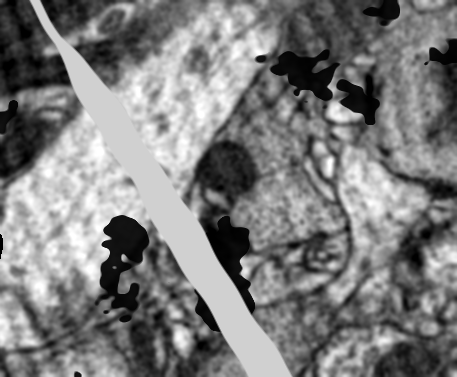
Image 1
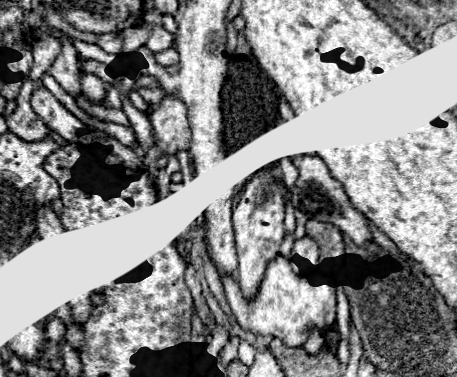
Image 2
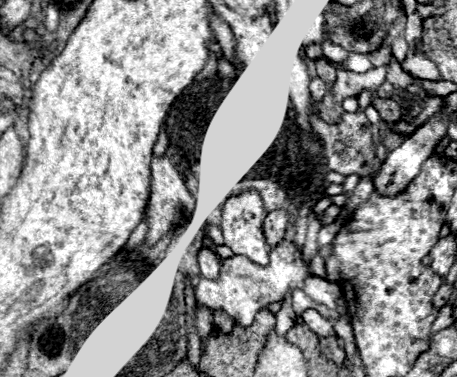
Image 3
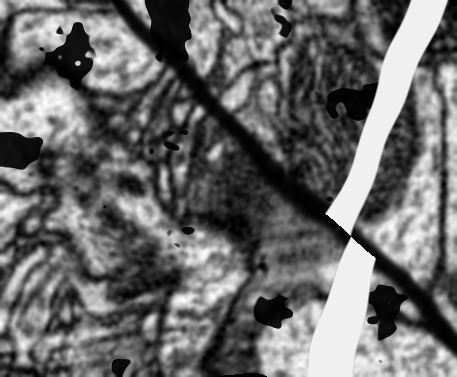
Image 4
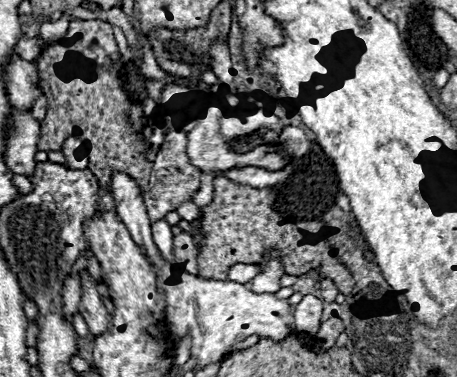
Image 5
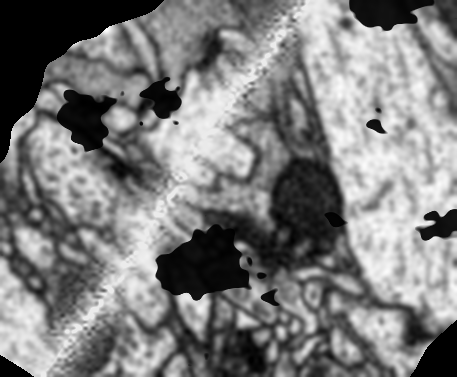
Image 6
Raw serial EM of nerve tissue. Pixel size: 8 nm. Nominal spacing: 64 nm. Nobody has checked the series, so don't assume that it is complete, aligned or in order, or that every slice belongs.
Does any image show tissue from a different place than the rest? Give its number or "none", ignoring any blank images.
4

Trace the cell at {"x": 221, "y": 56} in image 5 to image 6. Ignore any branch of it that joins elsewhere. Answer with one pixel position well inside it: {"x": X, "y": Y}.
{"x": 345, "y": 351}

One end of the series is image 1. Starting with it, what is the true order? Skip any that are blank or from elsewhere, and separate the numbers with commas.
1, 5, 6, 3, 2

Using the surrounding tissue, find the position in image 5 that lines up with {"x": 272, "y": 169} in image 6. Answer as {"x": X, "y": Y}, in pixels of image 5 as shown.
{"x": 288, "y": 230}

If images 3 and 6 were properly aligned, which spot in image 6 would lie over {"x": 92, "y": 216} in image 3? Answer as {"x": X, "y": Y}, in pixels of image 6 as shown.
{"x": 342, "y": 59}

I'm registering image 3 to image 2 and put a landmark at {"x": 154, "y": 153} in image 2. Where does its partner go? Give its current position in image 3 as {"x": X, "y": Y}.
{"x": 363, "y": 167}

